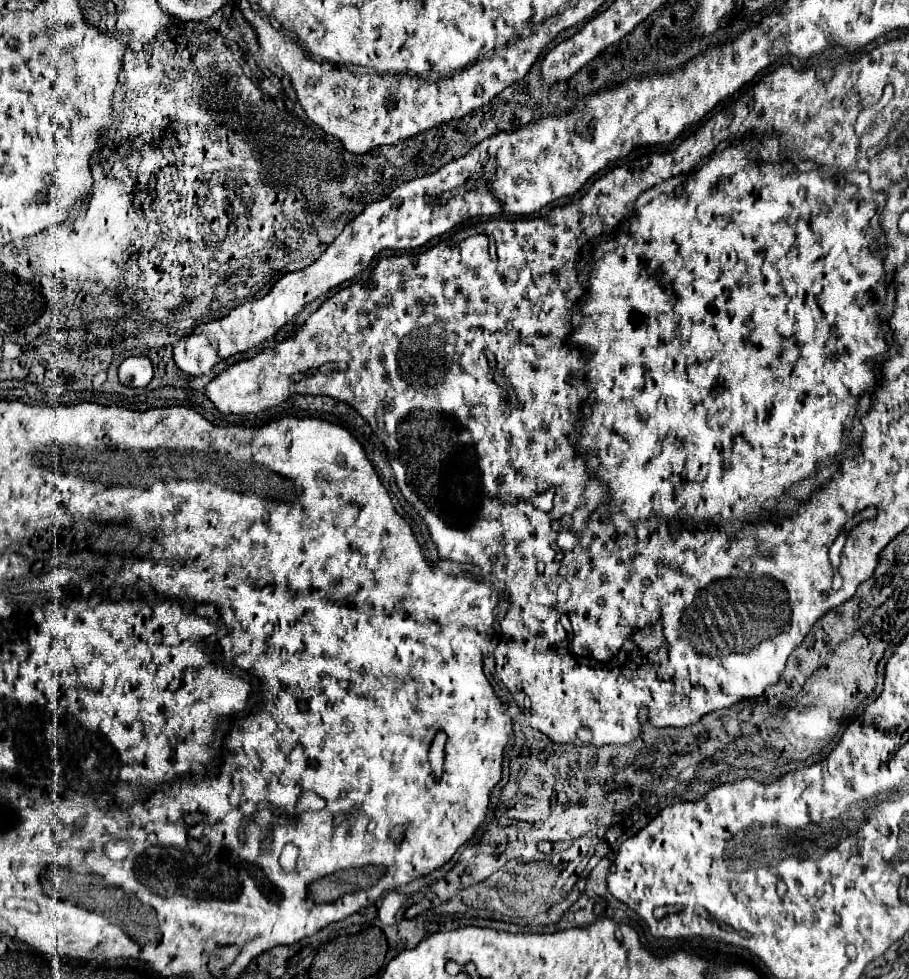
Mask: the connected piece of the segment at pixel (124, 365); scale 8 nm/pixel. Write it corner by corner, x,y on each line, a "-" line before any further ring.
128,357
118,367
118,379
126,387
146,387
154,377
154,367
148,357

